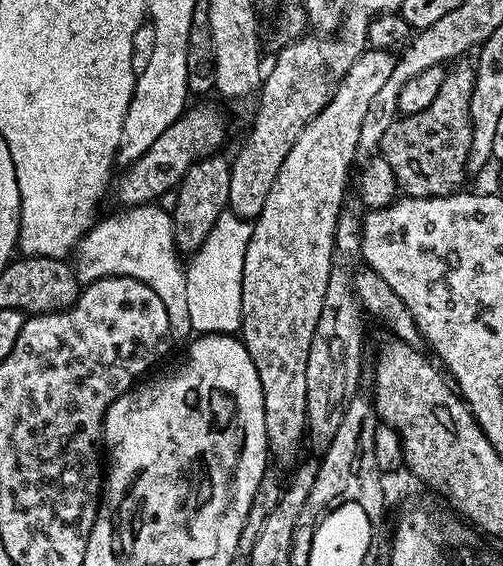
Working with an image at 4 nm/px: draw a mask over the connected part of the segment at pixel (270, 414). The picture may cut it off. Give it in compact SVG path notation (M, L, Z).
M374 49L363 51L361 57L353 61L349 73L341 77L341 85L337 85L337 91L333 93L329 105L325 105L325 109L321 109L321 113L317 113L317 117L313 117L313 121L309 121L309 125L301 129L297 141L293 141L293 149L289 149L289 157L281 161L277 181L273 181L273 189L269 189L269 197L265 197L265 209L261 209L259 216L251 223L249 245L245 249L245 269L241 277L241 338L261 381L267 450L274 466L279 469L294 468L301 459L299 450L305 447L305 371L314 329L329 286L332 256L335 253L335 226L338 224L339 213L345 206L343 194L347 191L351 162L355 163L357 159L361 121L364 120L372 98L393 72L395 63L396 56L391 51Z

